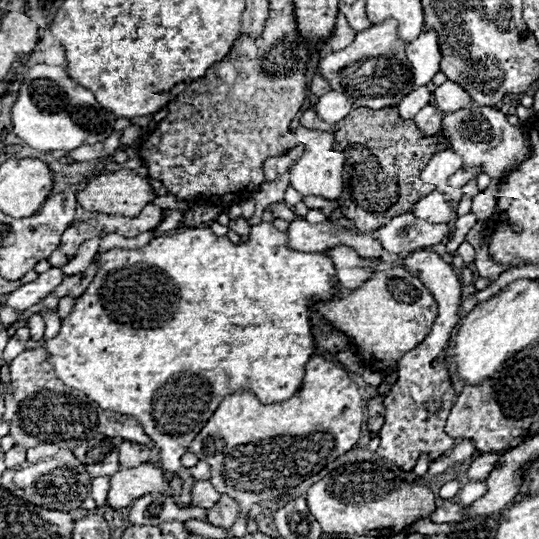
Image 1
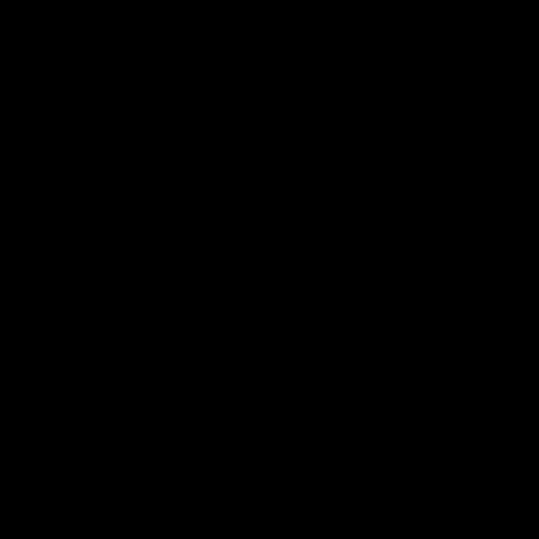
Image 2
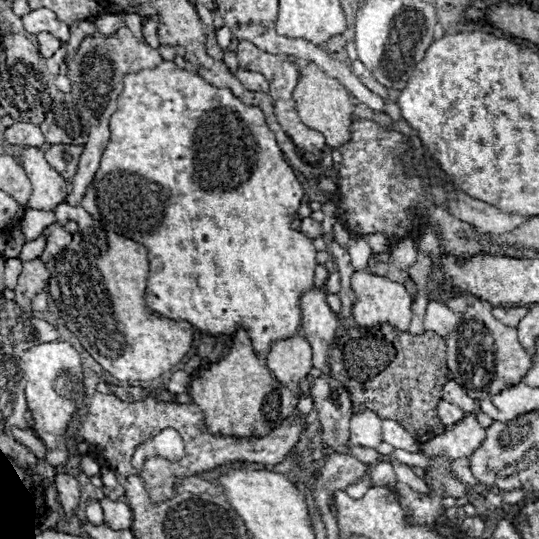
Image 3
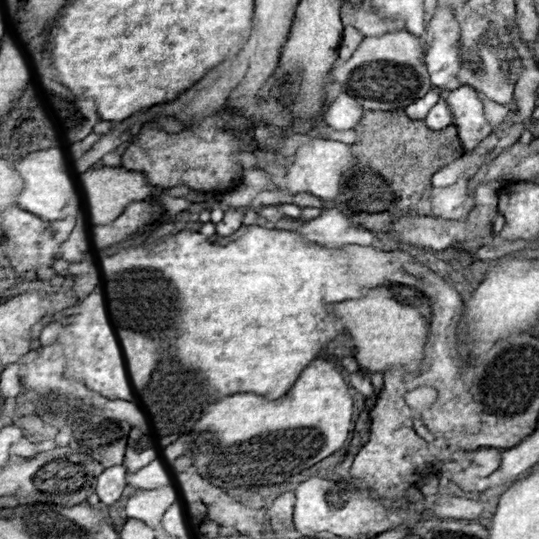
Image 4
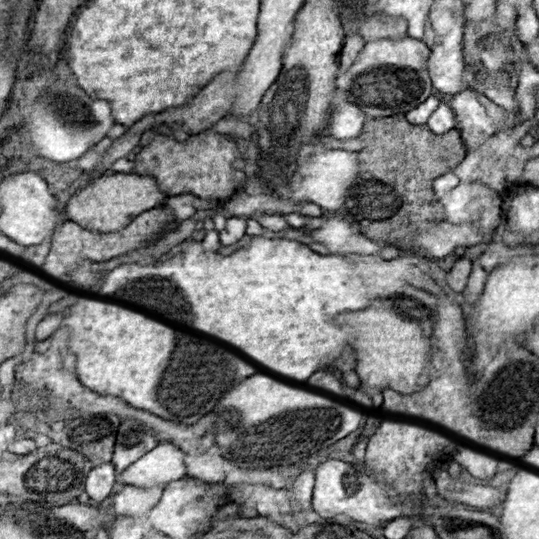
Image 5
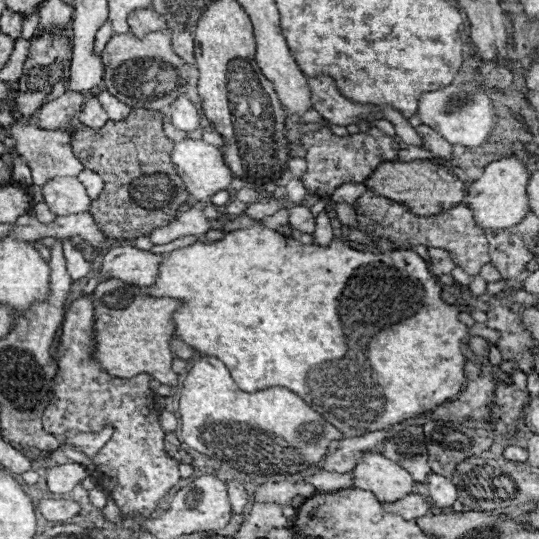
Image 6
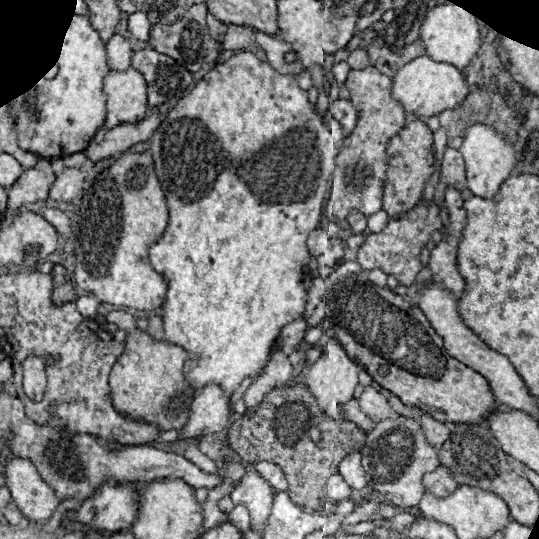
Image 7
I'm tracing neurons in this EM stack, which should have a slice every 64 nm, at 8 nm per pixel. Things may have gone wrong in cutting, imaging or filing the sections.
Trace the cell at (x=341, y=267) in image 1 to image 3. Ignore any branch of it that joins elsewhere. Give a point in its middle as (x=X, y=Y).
(x=290, y=361)

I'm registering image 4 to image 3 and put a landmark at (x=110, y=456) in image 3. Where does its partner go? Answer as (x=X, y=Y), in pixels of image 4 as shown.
(x=421, y=459)

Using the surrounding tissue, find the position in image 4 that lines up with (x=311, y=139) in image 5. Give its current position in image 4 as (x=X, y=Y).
(x=309, y=130)

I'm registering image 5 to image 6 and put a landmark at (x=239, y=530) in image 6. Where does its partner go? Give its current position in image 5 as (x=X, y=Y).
(x=304, y=517)

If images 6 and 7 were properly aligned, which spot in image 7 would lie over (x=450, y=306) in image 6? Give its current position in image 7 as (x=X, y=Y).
(x=311, y=97)

